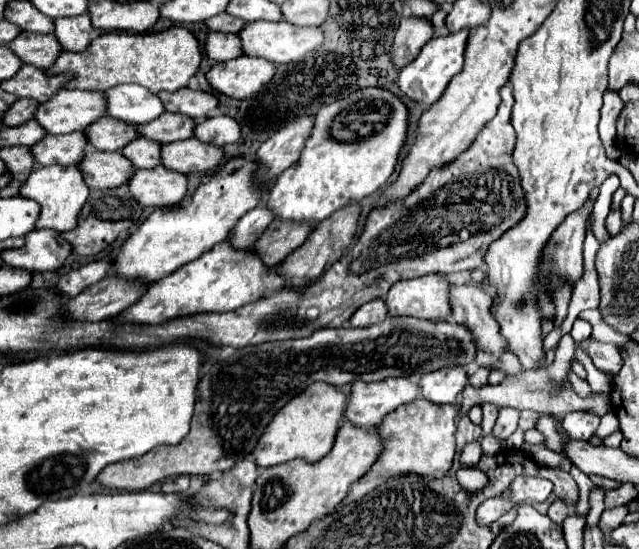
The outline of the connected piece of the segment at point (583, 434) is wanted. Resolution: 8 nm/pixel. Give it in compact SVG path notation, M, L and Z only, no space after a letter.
M568 413L564 415L564 431L570 439L588 441L600 425L600 417L594 413Z

